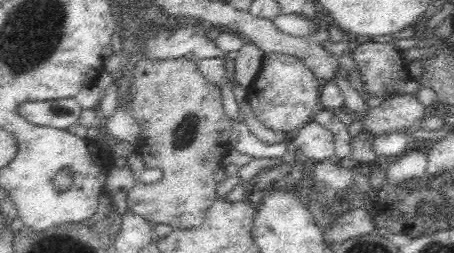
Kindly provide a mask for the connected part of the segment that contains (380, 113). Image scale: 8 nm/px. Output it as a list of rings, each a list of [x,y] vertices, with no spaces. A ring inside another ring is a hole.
[[[404,92],[385,98],[381,105],[359,118],[364,122],[364,130],[372,135],[380,135],[401,130],[411,131],[418,127],[425,116],[427,107],[418,101],[418,97]]]

